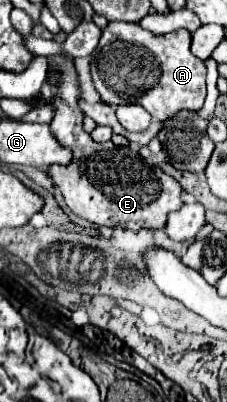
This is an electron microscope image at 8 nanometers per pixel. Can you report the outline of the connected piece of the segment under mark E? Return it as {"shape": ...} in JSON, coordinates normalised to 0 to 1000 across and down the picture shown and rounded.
{"shape":[[[220,139],[211,159],[273,174],[264,201],[238,216],[238,239],[220,259],[242,284],[220,303],[238,343],[317,378],[317,403],[300,413],[220,413],[211,438],[238,463],[264,468],[291,512],[352,542],[432,557],[432,562],[529,562],[608,577],[617,567],[722,567],[740,527],[793,522],[793,458],[722,433],[687,413],[652,413],[608,373],[573,363],[511,363],[485,353],[414,353],[388,328],[361,318],[361,279],[344,274],[352,211],[344,189],[308,144]]]}

